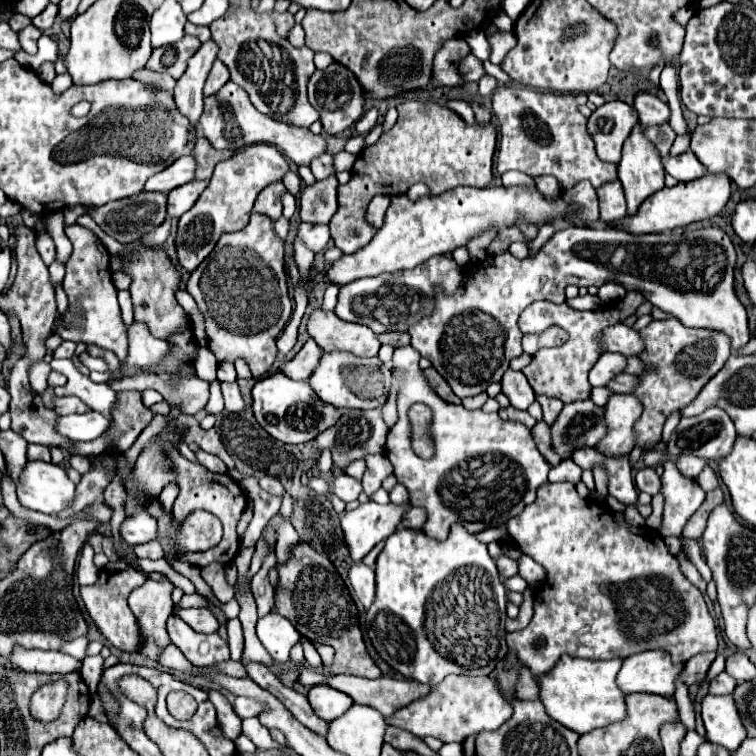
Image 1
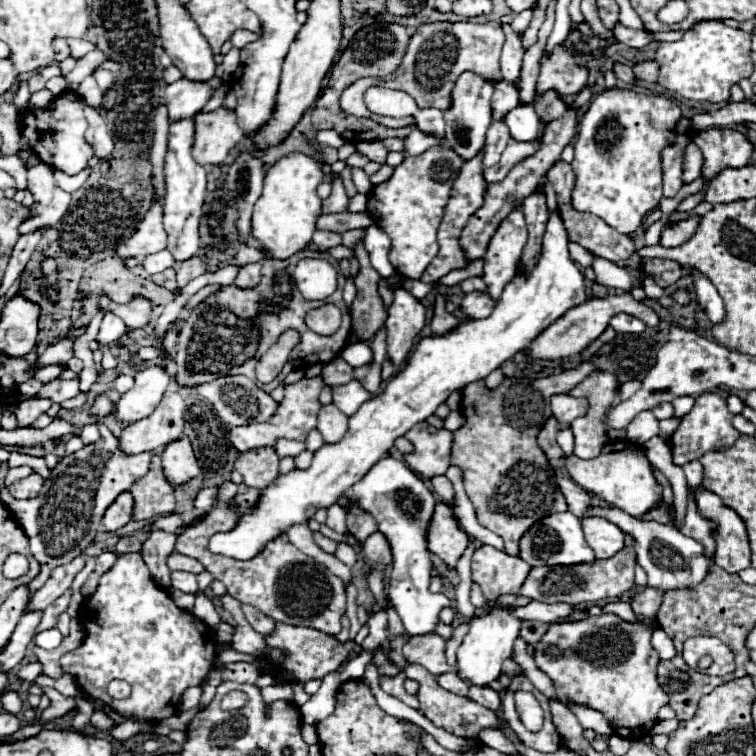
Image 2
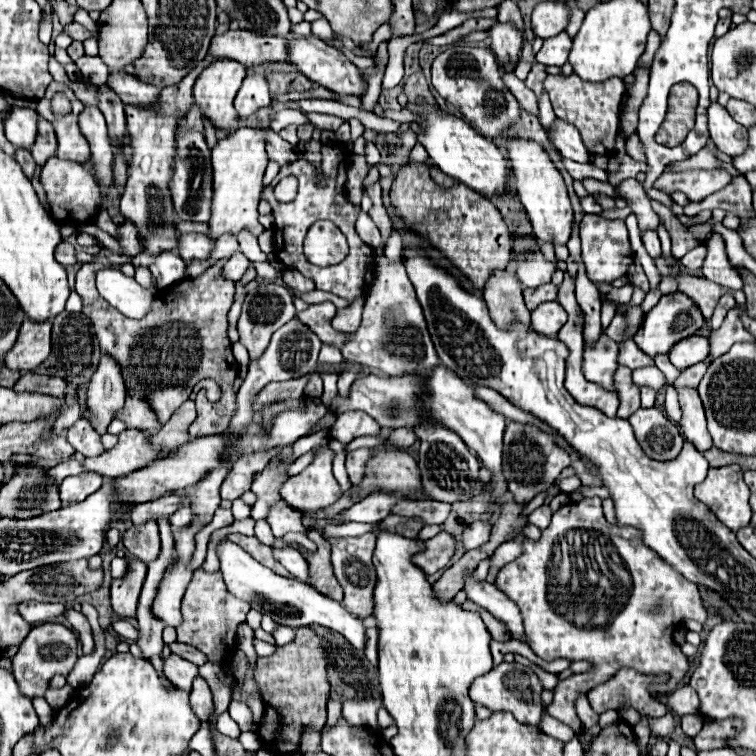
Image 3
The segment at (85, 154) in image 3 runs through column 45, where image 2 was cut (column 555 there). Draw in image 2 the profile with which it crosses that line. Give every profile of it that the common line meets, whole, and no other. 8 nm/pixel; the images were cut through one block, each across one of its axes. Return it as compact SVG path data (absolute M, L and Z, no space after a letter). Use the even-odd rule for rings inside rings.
M548 92L548 94L542 96L542 98L536 98L532 104L534 104L534 108L536 108L536 114L538 114L540 118L546 118L548 122L554 120L554 118L560 118L560 114L566 112L566 106L564 106L562 98L556 96L554 92Z

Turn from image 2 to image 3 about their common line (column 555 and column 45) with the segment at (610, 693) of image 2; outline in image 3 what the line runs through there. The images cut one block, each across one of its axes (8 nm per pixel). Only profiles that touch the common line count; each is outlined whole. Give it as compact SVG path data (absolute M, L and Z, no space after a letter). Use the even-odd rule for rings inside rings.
M42 624L28 634L18 654L12 658L12 672L20 684L22 694L28 694L28 698L44 696L50 678L54 674L68 676L76 664L76 658L78 658L78 638L74 636L74 632L62 624Z

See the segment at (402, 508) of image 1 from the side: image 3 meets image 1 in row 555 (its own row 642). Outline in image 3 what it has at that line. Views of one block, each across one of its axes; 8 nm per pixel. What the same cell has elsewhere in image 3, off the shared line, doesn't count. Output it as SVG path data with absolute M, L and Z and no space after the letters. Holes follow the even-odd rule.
M222 540L218 544L216 552L218 552L218 558L220 558L224 584L226 584L230 594L234 594L236 598L244 598L246 602L252 604L254 610L260 610L262 614L272 616L274 622L278 622L282 626L300 628L300 626L318 624L318 626L330 628L334 632L340 632L356 650L364 652L364 648L366 648L366 628L360 622L360 618L350 614L340 602L326 598L324 594L320 594L318 590L314 590L308 584L302 584L298 580L290 580L290 578L274 574L272 570L268 570L266 566L256 562L248 552L244 552L240 546L236 546L232 542Z

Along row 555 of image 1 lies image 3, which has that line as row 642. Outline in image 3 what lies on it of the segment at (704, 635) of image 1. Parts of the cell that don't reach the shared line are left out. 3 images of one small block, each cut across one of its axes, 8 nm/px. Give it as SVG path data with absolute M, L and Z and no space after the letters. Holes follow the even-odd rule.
M598 496L584 498L578 504L568 504L558 510L552 516L550 526L542 530L540 540L526 540L522 556L500 568L496 586L520 608L524 636L536 656L548 662L556 658L592 662L592 670L560 681L554 690L552 704L546 708L550 716L562 724L568 724L576 732L584 730L584 726L576 718L574 698L610 680L620 668L634 668L642 674L666 672L670 674L668 684L654 686L650 692L674 692L688 672L688 658L680 652L680 648L672 646L672 632L682 620L706 622L706 610L702 606L698 586L688 582L678 570L674 570L654 550L650 550L642 542L640 530L608 524L602 514L602 500Z

